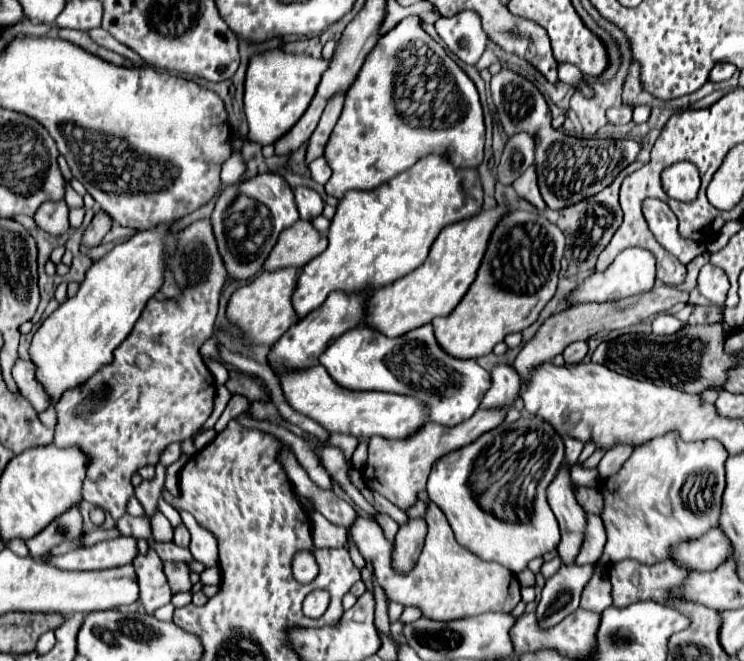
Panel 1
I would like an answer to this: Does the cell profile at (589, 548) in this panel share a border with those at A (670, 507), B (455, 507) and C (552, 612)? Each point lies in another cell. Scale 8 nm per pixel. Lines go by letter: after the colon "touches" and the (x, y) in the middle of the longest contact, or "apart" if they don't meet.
A: touches (606, 539)
B: apart
C: touches (584, 564)

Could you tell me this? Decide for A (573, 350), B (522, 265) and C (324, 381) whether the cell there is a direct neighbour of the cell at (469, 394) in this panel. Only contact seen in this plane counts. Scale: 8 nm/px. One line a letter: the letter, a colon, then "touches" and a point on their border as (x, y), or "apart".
A: apart
B: touches (446, 351)
C: touches (375, 390)

